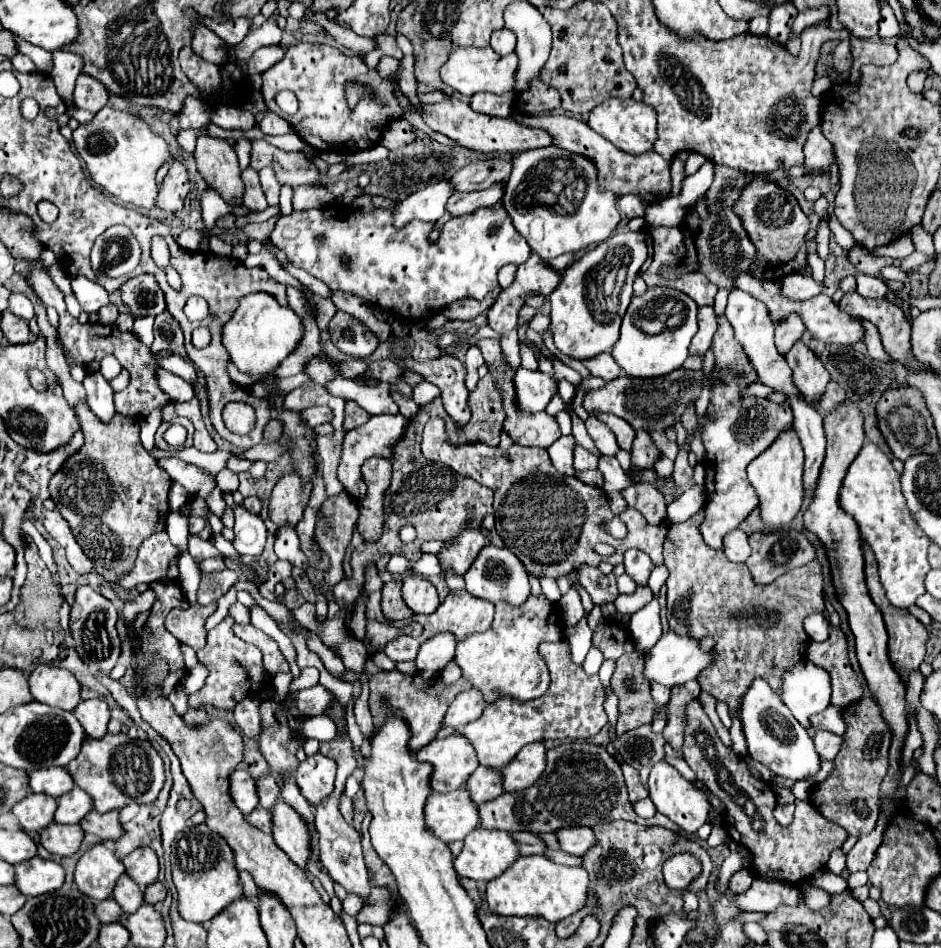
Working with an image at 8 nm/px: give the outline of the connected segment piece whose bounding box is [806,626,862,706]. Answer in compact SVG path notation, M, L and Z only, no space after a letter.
M830 626L830 638L826 642L808 644L806 658L824 668L832 678L832 704L850 706L862 696L862 684L858 682L846 652L846 638L842 630Z

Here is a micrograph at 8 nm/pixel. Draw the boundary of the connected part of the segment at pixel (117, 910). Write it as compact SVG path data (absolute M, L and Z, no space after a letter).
M112 898L96 904L96 916L100 918L100 922L118 922L120 914L122 914L122 908Z

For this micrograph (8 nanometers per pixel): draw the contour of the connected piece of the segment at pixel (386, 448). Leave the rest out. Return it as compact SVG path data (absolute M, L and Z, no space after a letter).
M382 414L382 416L372 416L364 426L354 428L346 434L344 438L344 454L340 460L340 468L338 468L338 480L342 482L342 486L346 488L346 492L360 500L366 494L366 482L362 480L360 468L362 464L370 458L370 456L392 456L392 446L400 440L400 436L404 434L404 426L408 424L408 420L402 414L390 416L390 414Z

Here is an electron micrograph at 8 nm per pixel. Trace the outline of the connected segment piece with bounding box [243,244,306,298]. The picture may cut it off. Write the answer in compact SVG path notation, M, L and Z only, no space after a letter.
M262 244L262 249L258 254L254 256L248 254L243 263L248 268L259 267L264 269L270 277L279 283L296 286L304 294L304 298L306 298L304 286L281 268L275 256L268 251L266 244Z

